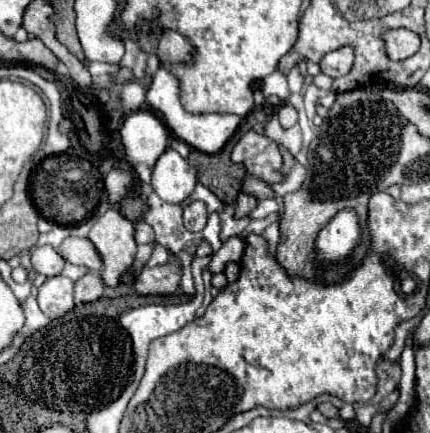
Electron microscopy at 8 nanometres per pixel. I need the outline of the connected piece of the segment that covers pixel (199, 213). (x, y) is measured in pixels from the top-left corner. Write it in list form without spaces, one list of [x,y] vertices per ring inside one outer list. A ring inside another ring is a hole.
[[[192,201],[184,207],[184,227],[192,233],[198,233],[204,229],[206,217],[208,217],[208,211],[202,201]]]

